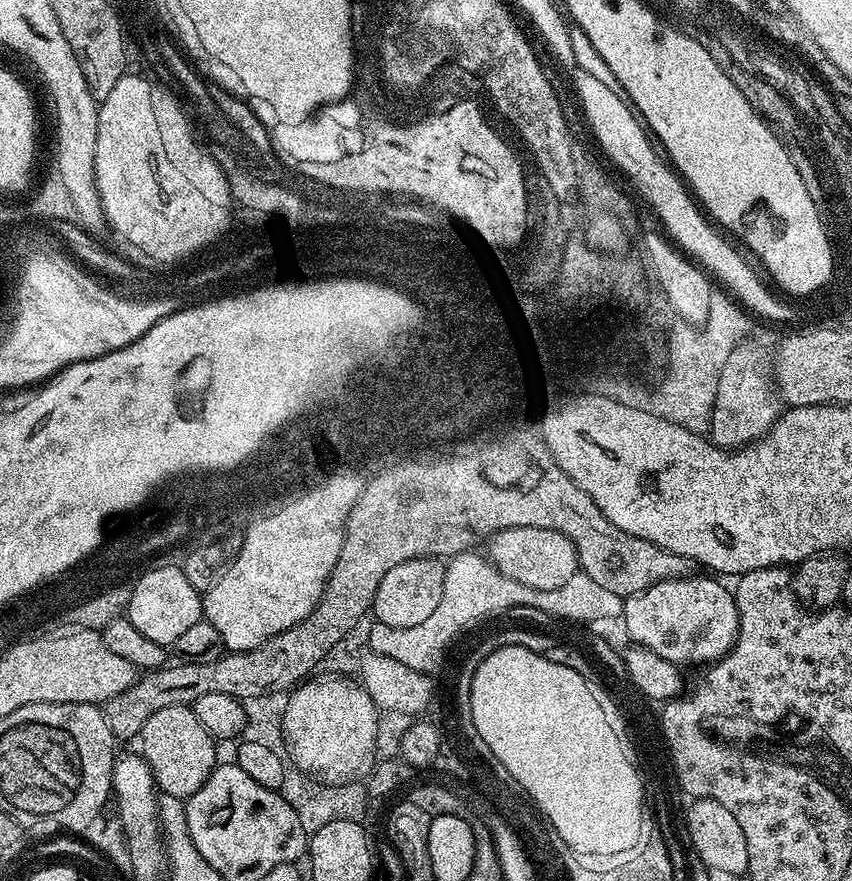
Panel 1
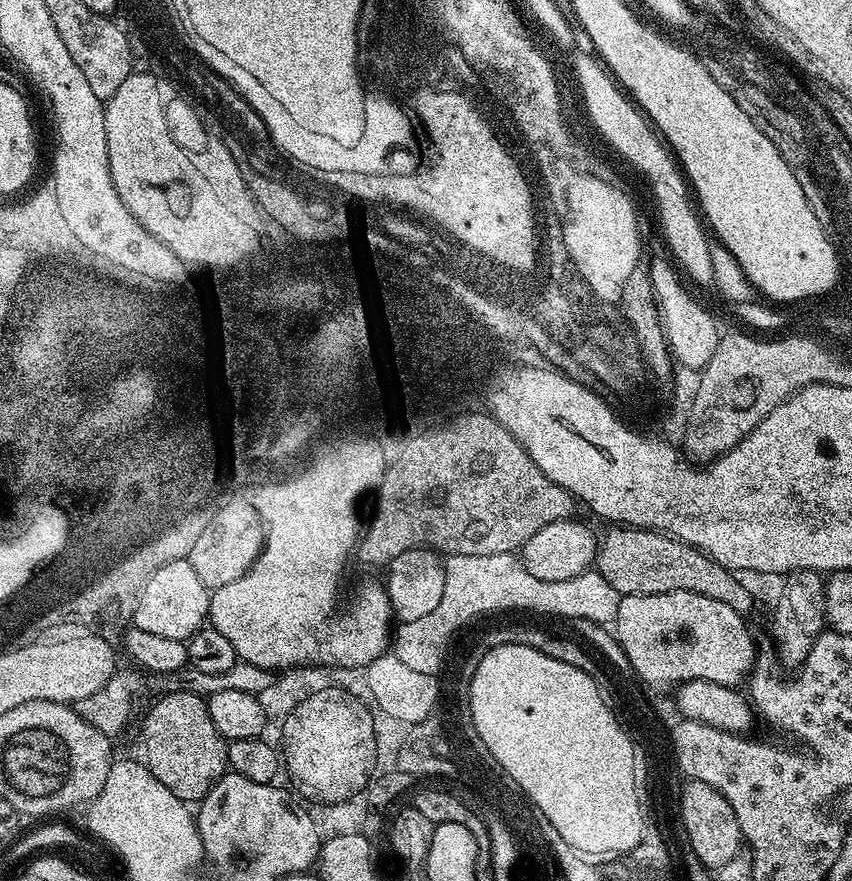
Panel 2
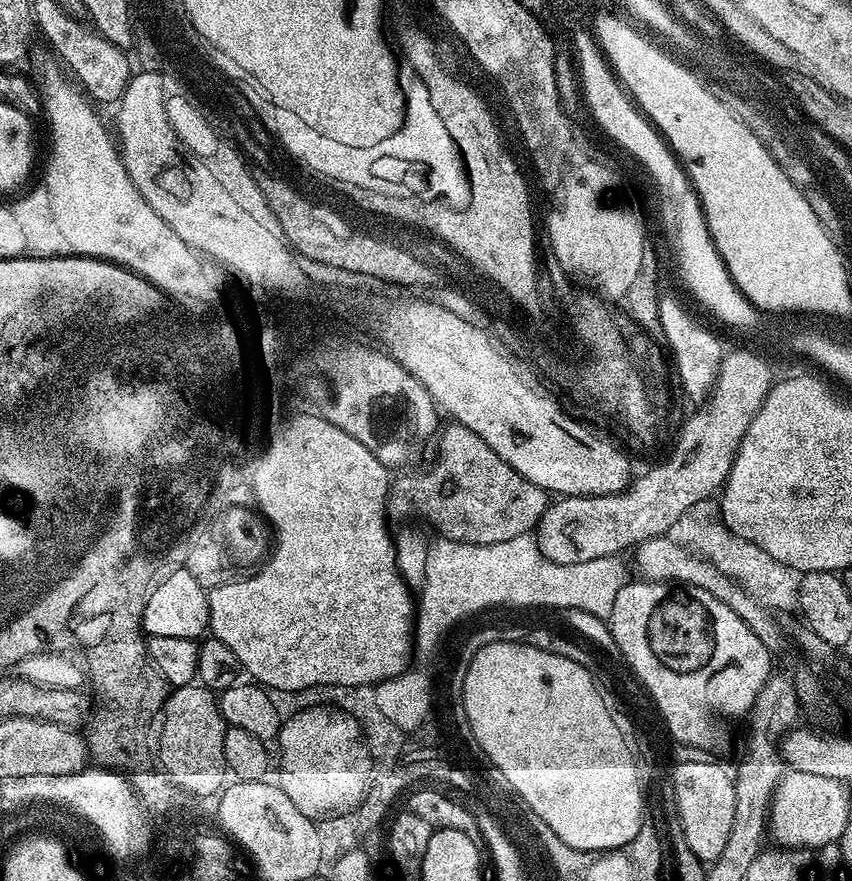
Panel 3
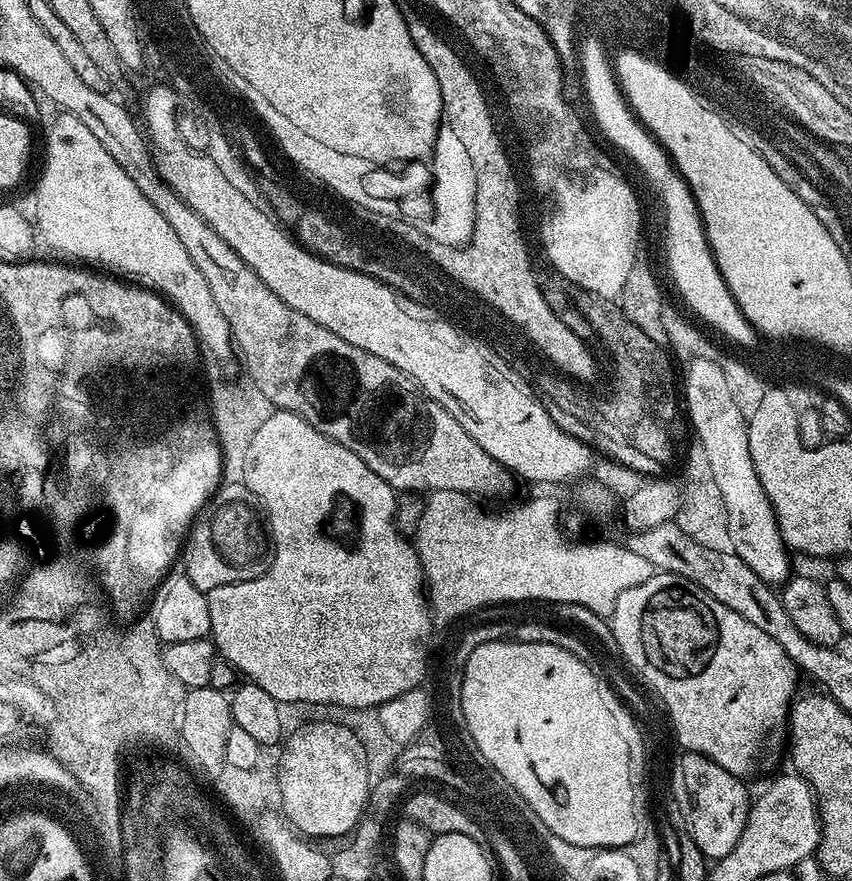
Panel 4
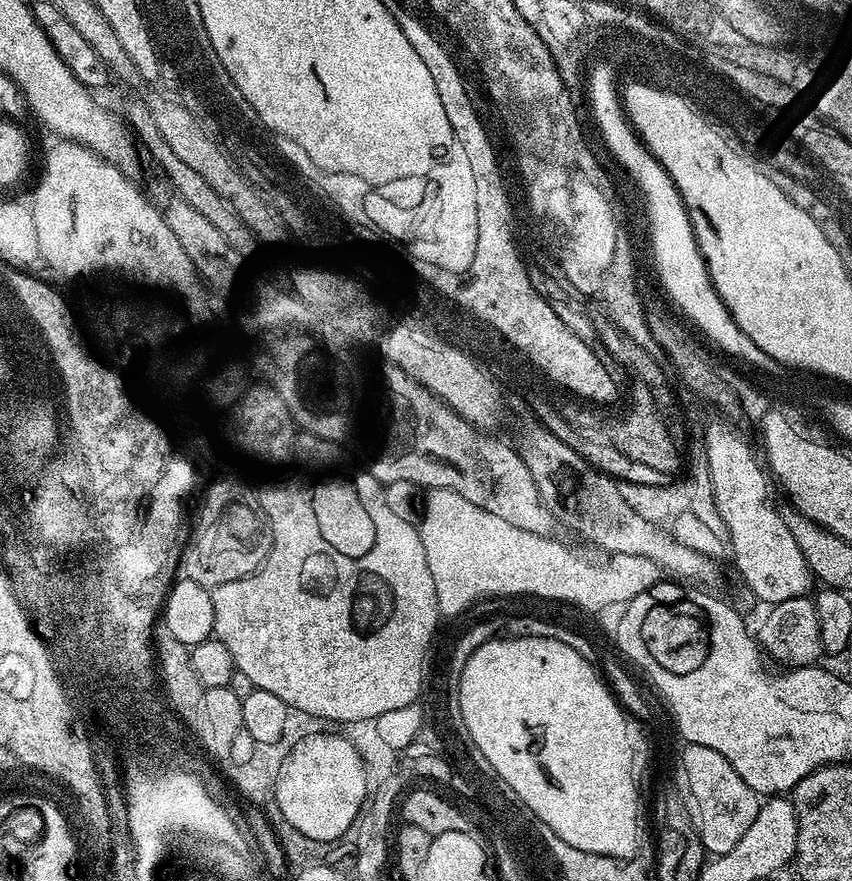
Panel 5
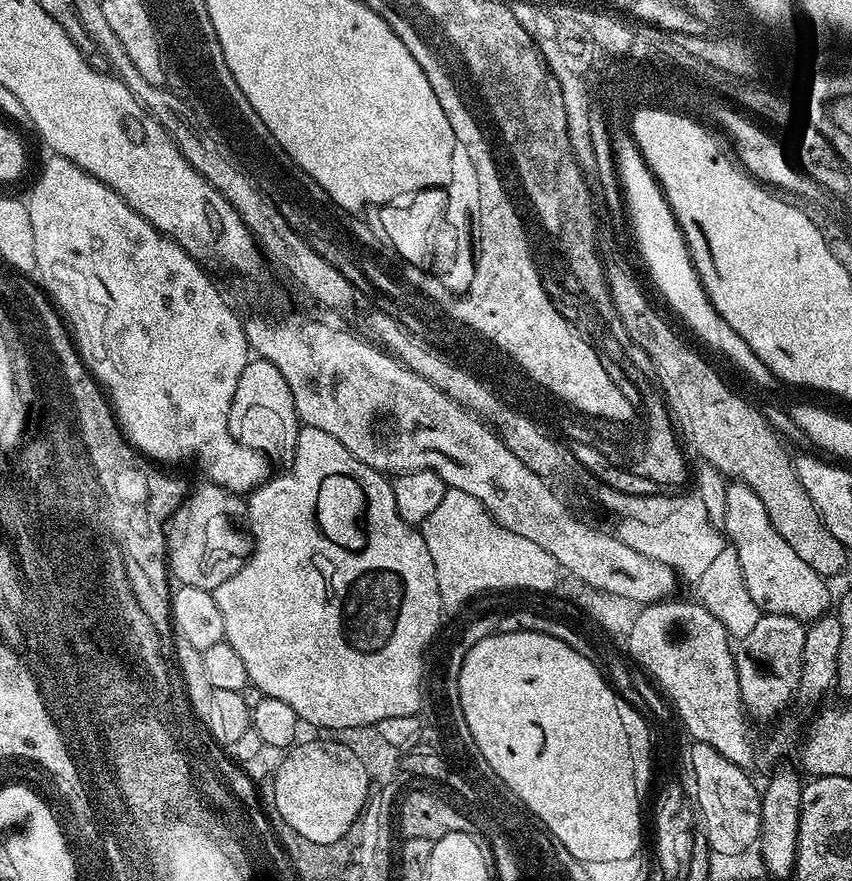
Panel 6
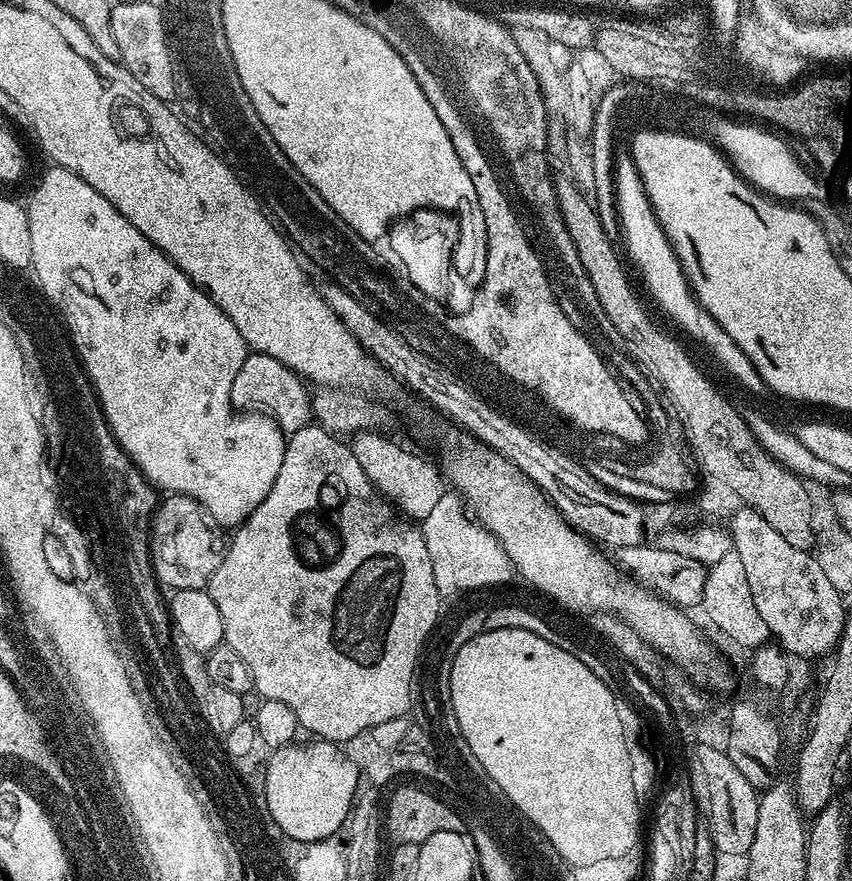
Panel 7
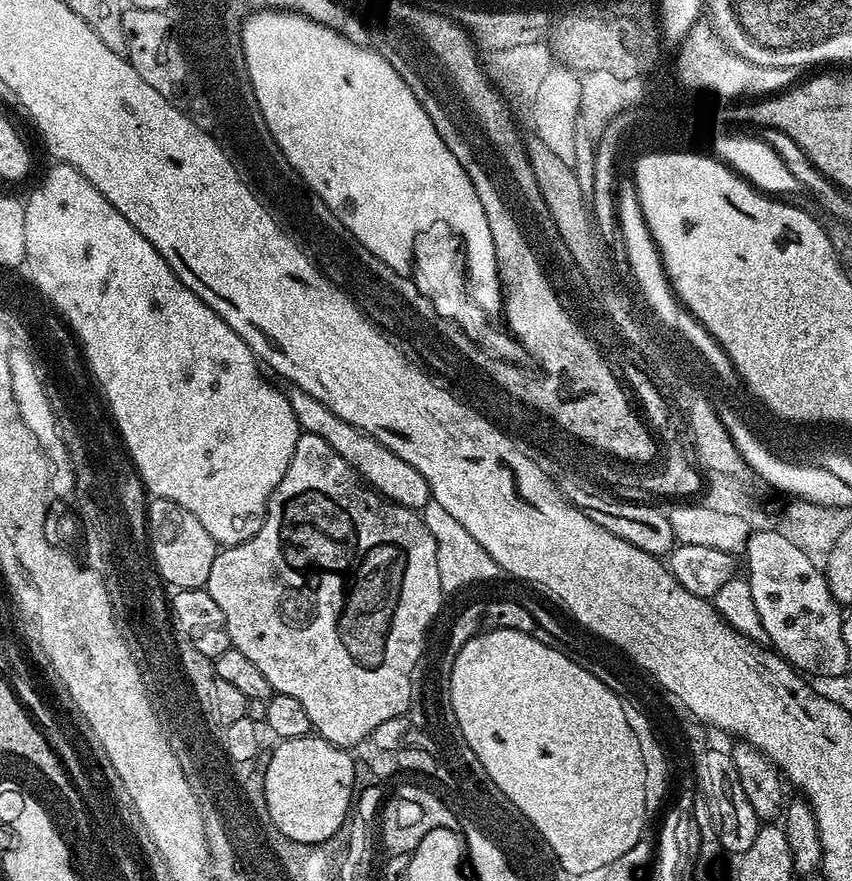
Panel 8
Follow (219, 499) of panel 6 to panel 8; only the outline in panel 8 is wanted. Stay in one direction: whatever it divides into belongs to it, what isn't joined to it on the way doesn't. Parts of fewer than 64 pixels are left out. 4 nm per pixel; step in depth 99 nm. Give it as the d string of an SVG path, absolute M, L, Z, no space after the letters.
M152 498L147 501L147 545L151 553L151 561L155 565L157 575L169 589L204 588L210 578L210 566L214 566L214 558L218 545L210 534L206 534L206 526L190 514L190 510L182 510L178 502Z

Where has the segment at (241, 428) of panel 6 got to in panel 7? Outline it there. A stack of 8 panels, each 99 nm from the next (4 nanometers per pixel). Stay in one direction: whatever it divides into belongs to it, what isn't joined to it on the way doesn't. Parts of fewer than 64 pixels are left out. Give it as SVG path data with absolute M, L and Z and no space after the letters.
M249 351L238 374L234 374L230 398L233 409L259 410L271 416L281 432L291 434L302 430L313 419L312 396L307 387L309 385L282 362L278 362L278 358L270 358L270 354L265 352Z

